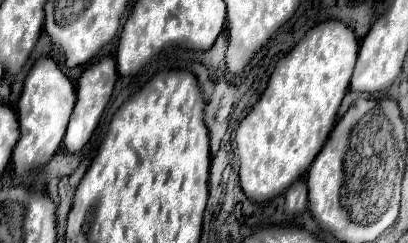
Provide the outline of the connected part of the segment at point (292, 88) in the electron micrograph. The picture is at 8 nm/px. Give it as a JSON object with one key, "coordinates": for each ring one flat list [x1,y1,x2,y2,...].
{"coordinates":[[327,20,309,30,295,48,277,62,259,102,239,124,235,154,241,160,241,188,255,200,265,202,285,192,299,180,323,148,335,126,337,110,349,88,359,42,343,22]]}

